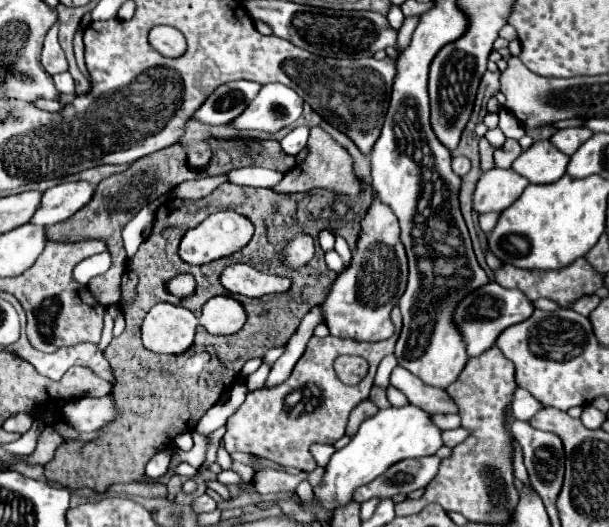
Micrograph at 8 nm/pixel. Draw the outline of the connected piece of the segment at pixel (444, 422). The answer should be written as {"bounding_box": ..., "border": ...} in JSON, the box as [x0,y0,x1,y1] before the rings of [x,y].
{"bounding_box":[432,415,460,429],"border":[[[432,415],[432,419],[440,429],[456,429],[456,427],[460,427],[460,415]]]}

